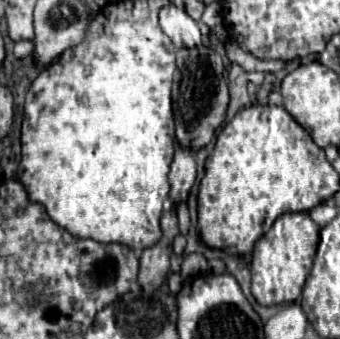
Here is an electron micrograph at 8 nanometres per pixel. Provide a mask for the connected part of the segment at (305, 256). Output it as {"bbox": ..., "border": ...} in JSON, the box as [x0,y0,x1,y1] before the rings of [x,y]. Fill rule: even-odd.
{"bbox":[252,212,320,306],"border":[[[306,212],[282,214],[272,228],[256,242],[252,258],[252,294],[262,306],[296,302],[302,294],[302,286],[312,268],[320,226],[312,222]]]}

